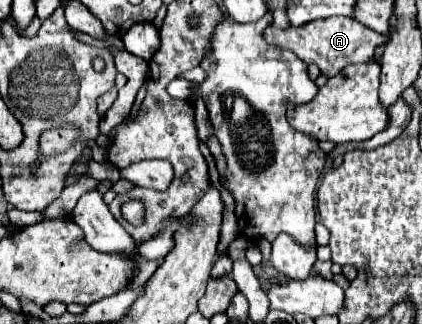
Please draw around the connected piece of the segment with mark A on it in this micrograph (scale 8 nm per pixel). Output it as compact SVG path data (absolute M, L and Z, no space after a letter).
M330 17L330 19L318 19L304 23L300 27L288 27L288 29L274 29L268 27L264 31L264 37L268 43L278 45L280 49L288 49L294 55L298 55L304 63L316 63L320 71L328 77L336 75L342 67L348 63L366 63L374 59L374 47L380 43L386 43L388 37L380 35L372 29L366 29L362 23L358 23L352 17Z

